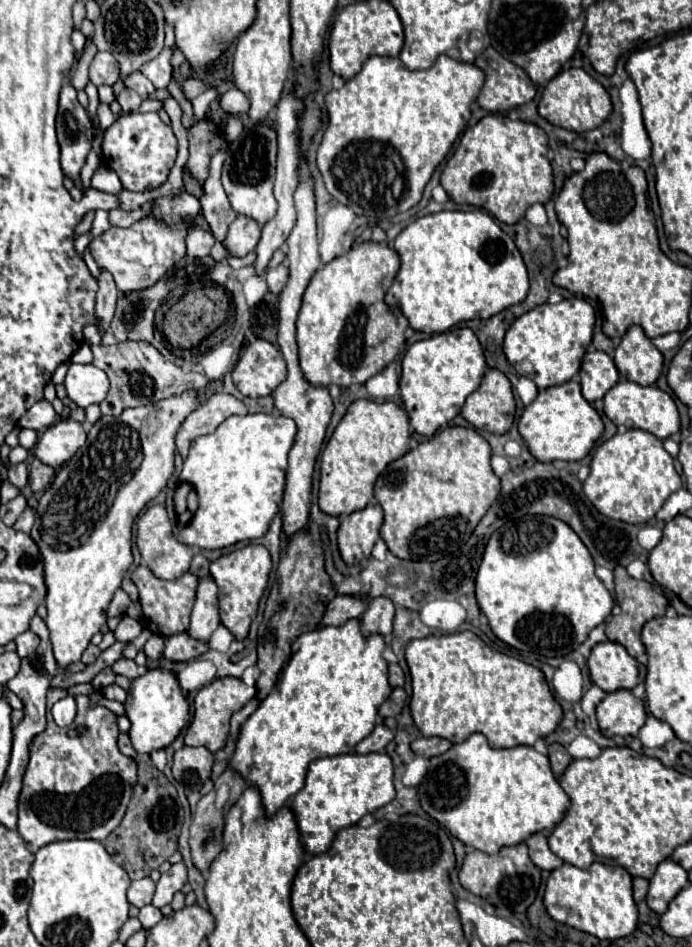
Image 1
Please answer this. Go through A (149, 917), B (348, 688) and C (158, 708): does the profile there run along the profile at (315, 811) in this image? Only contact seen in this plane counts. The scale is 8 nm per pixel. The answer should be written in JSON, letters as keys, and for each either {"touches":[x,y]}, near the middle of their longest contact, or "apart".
{"A":"apart","B":{"touches":[311,762]},"C":"apart"}

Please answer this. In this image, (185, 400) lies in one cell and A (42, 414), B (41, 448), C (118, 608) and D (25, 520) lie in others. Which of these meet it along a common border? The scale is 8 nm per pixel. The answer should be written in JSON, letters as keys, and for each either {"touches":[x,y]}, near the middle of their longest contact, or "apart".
{"A":"apart","B":{"touches":[76,451]},"C":{"touches":[109,602]},"D":{"touches":[34,520]}}

